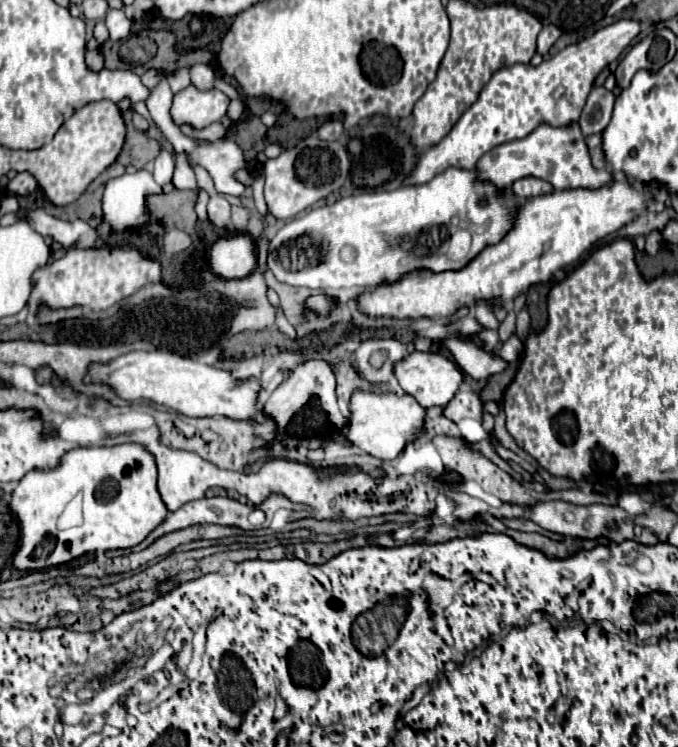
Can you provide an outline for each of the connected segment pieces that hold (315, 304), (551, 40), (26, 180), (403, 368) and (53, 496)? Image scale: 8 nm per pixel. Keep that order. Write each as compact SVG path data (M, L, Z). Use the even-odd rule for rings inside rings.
M313 294L305 300L305 314L313 312L315 316L327 316L331 314L331 310L339 306L339 300L335 300L329 294Z
M553 24L545 26L537 36L537 54L545 56L549 52L549 48L555 44L555 40L559 38L559 34L561 34L561 30L557 26L553 26Z
M19 172L19 174L9 182L7 188L9 188L13 194L25 196L25 194L29 194L29 192L33 192L33 190L37 188L37 180L35 180L29 172Z
M411 352L407 354L407 358L403 358L397 366L395 366L395 376L399 380L399 384L403 386L403 390L411 396L417 398L417 402L425 408L431 406L441 406L445 408L455 392L461 388L461 384L465 382L465 372L459 370L455 366L453 360L441 356L441 354L431 354L431 352Z
M139 444L69 450L63 460L59 460L59 468L27 472L27 476L23 476L11 492L9 510L19 518L21 528L21 540L13 556L13 566L23 572L37 572L51 566L67 564L87 552L133 548L167 516L167 508L157 492L155 460ZM45 540L53 540L53 550L39 554L37 548L43 546Z

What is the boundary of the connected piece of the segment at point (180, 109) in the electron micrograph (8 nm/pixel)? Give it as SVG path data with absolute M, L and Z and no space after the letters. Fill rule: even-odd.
M193 84L173 96L171 118L177 126L189 124L193 128L205 128L219 122L229 106L229 98L217 90L197 90Z

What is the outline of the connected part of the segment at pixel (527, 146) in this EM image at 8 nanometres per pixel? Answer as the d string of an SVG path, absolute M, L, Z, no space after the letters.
M541 124L539 128L535 128L535 132L531 132L531 136L527 136L527 140L513 140L511 144L495 146L487 154L483 154L477 160L475 170L479 172L481 180L491 182L499 192L507 192L515 180L527 176L547 180L549 184L553 184L555 190L597 190L613 182L613 176L609 172L593 170L579 124L573 124L569 128L553 128L549 124Z

